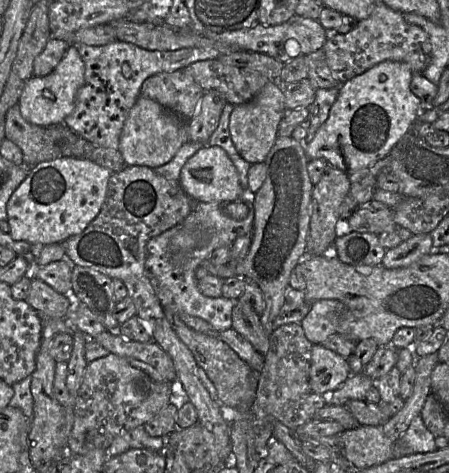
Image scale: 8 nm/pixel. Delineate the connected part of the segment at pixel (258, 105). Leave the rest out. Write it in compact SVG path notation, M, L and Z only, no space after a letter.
M269 80L250 101L235 105L229 121L232 142L239 155L250 164L264 162L278 137L278 125L285 113L284 95L278 80Z

